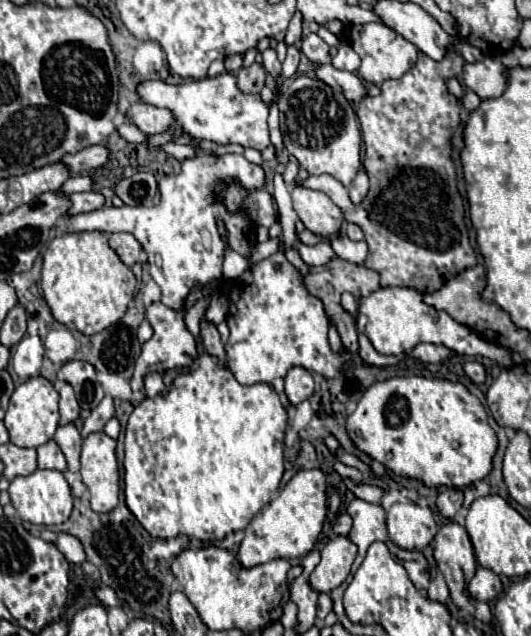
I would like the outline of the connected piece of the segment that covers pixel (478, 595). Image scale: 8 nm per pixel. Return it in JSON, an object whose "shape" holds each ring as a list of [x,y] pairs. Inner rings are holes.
{"shape":[[[479,567],[475,577],[469,583],[469,593],[477,601],[491,601],[491,599],[499,597],[501,591],[503,591],[503,585],[501,585],[499,575],[489,571],[487,567]]]}

